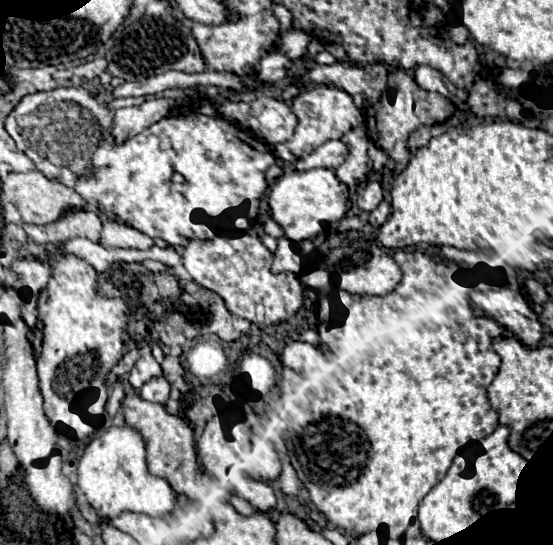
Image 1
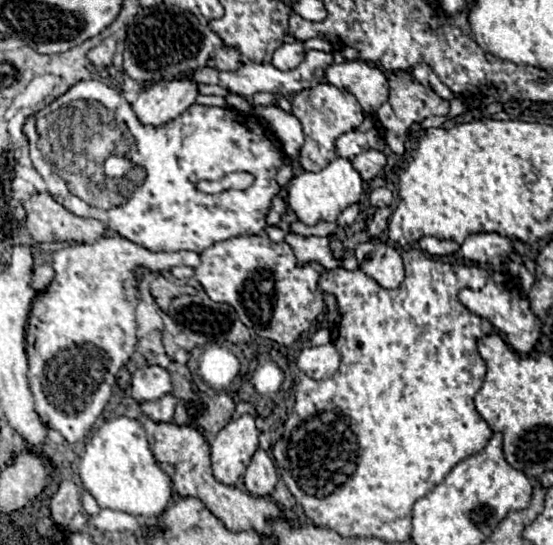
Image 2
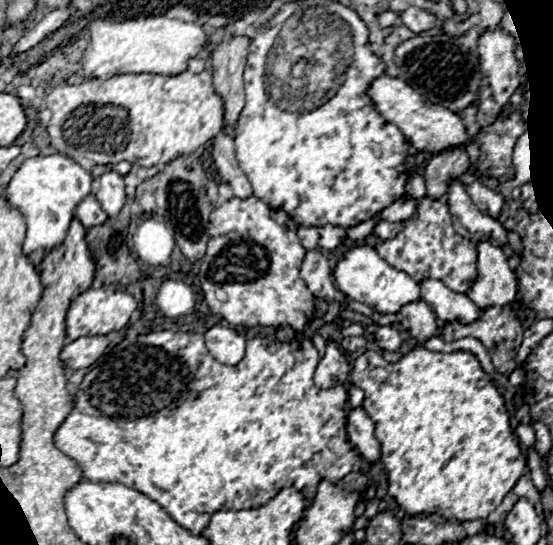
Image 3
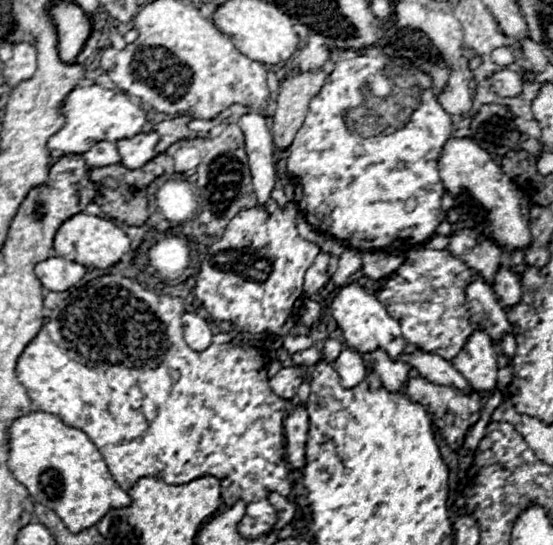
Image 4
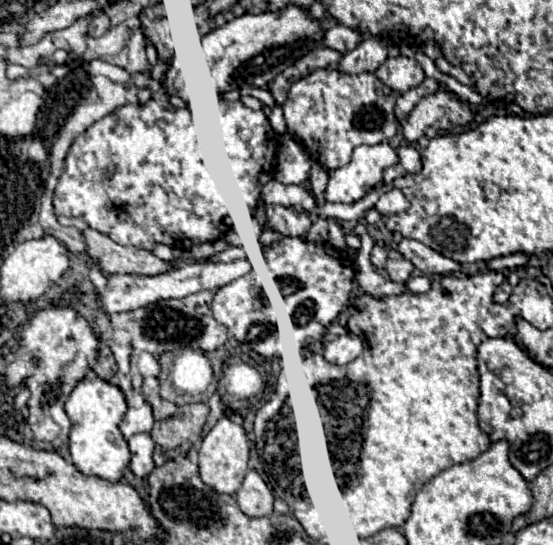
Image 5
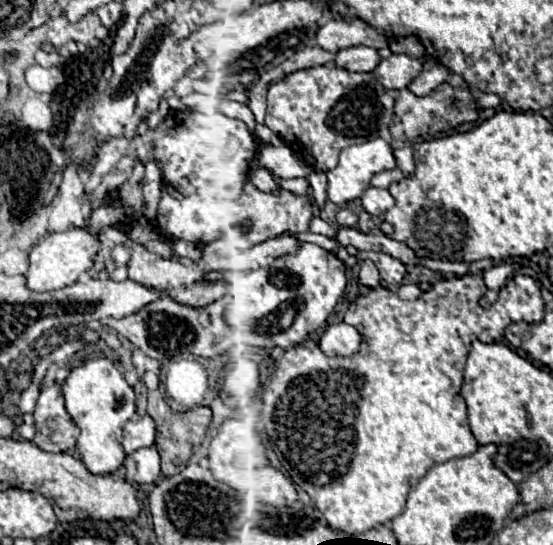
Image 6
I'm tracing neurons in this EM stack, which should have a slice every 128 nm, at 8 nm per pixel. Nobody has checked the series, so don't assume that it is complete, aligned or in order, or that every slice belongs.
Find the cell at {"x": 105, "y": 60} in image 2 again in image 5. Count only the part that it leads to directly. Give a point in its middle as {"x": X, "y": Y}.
{"x": 99, "y": 25}

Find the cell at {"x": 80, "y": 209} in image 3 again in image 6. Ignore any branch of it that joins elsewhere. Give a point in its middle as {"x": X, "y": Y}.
{"x": 143, "y": 467}

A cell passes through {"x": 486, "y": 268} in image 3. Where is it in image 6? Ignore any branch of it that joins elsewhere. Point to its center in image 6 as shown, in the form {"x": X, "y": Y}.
{"x": 396, "y": 74}

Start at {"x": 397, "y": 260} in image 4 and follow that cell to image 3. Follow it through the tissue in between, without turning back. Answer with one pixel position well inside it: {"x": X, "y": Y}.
{"x": 383, "y": 231}

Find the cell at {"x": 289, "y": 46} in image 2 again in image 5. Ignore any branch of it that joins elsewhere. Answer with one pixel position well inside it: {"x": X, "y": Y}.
{"x": 342, "y": 38}

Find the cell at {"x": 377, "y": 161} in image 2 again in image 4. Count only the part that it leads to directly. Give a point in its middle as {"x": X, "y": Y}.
{"x": 393, "y": 375}

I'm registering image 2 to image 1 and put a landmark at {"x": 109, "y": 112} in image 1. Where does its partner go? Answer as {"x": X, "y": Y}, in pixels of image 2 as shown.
{"x": 119, "y": 109}

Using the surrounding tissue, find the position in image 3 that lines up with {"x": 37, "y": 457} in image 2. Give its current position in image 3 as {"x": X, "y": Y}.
{"x": 14, "y": 123}

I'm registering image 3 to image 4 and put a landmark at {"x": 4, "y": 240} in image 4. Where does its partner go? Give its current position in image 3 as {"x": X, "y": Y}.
{"x": 15, "y": 351}

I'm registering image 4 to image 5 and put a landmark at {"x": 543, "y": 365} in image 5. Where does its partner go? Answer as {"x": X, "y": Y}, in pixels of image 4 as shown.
{"x": 194, "y": 537}

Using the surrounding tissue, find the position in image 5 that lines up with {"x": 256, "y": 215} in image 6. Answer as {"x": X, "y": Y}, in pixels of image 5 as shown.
{"x": 262, "y": 222}

